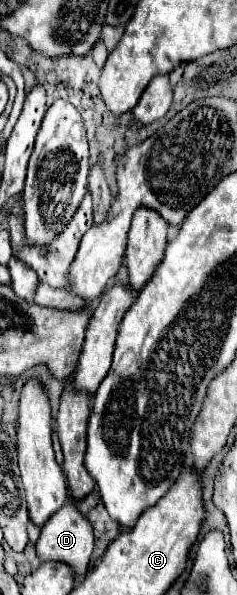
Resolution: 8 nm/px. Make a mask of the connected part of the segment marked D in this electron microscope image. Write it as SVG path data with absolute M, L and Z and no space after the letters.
M66 503L64 509L56 511L56 515L52 515L48 519L48 523L42 527L40 539L36 543L36 553L38 553L40 561L60 561L60 563L68 563L76 571L76 579L82 577L88 571L88 563L90 563L92 549L94 549L92 525L88 523L88 519L72 503Z

